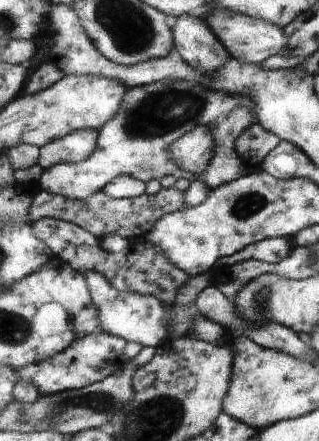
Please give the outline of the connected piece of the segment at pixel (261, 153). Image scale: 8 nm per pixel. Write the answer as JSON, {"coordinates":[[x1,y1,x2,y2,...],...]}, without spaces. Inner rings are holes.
{"coordinates":[[255,123,239,137,235,145,246,165,260,165,280,142,276,134]]}

